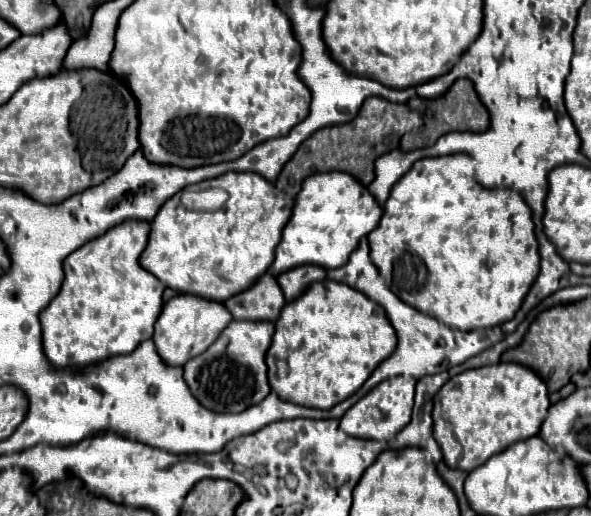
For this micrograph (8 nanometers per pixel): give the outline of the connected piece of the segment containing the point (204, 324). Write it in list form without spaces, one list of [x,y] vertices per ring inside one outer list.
[[[176,296],[172,298],[160,312],[156,326],[154,326],[154,344],[160,354],[160,358],[168,366],[184,366],[190,358],[198,356],[204,352],[216,338],[218,334],[226,328],[226,324],[232,320],[230,312],[220,304],[220,302],[208,302],[198,296]]]

